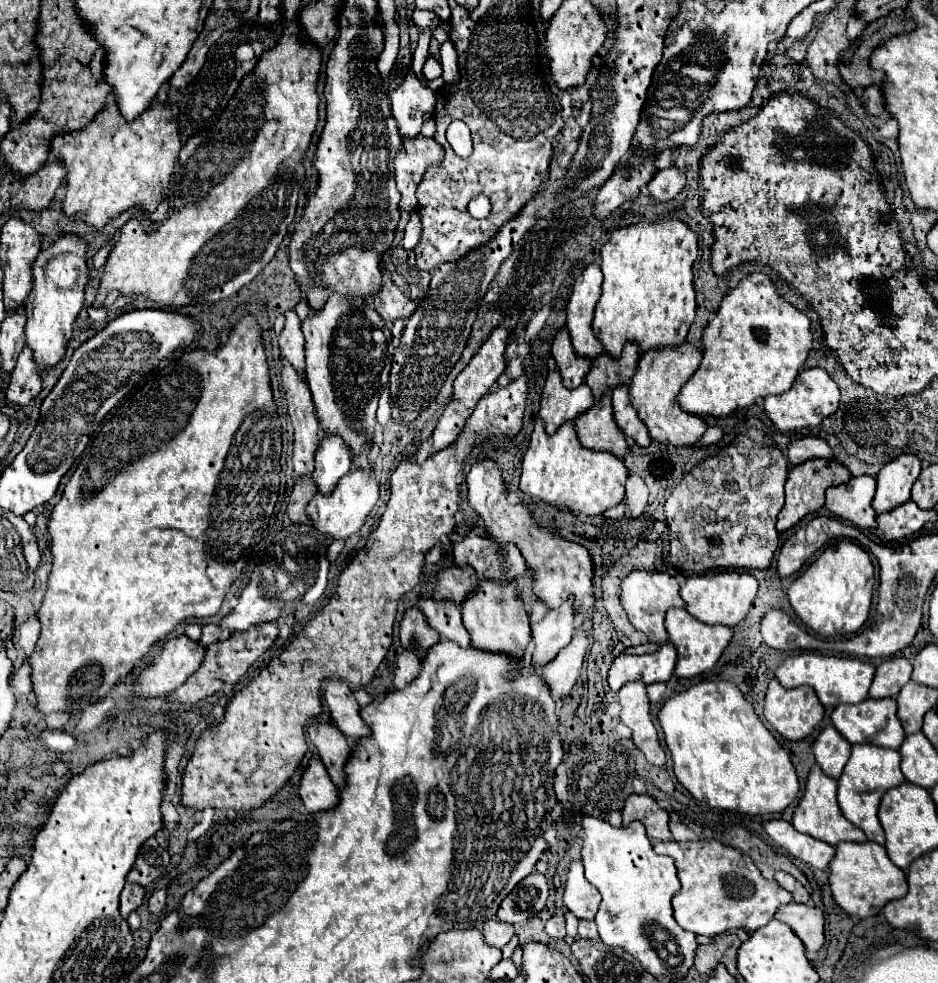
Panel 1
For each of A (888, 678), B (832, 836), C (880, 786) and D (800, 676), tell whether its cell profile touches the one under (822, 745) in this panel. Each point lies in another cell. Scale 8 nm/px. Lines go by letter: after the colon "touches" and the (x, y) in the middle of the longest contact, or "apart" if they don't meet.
A: apart
B: touches (824, 772)
C: touches (846, 762)
D: apart

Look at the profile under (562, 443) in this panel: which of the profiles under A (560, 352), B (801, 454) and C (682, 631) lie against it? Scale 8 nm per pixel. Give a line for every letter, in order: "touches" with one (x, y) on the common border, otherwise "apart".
A: apart
B: apart
C: apart

